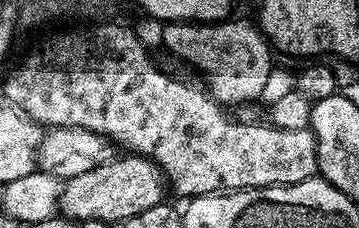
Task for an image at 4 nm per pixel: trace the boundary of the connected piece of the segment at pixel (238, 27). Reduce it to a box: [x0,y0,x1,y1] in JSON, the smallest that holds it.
[163,19,274,106]

